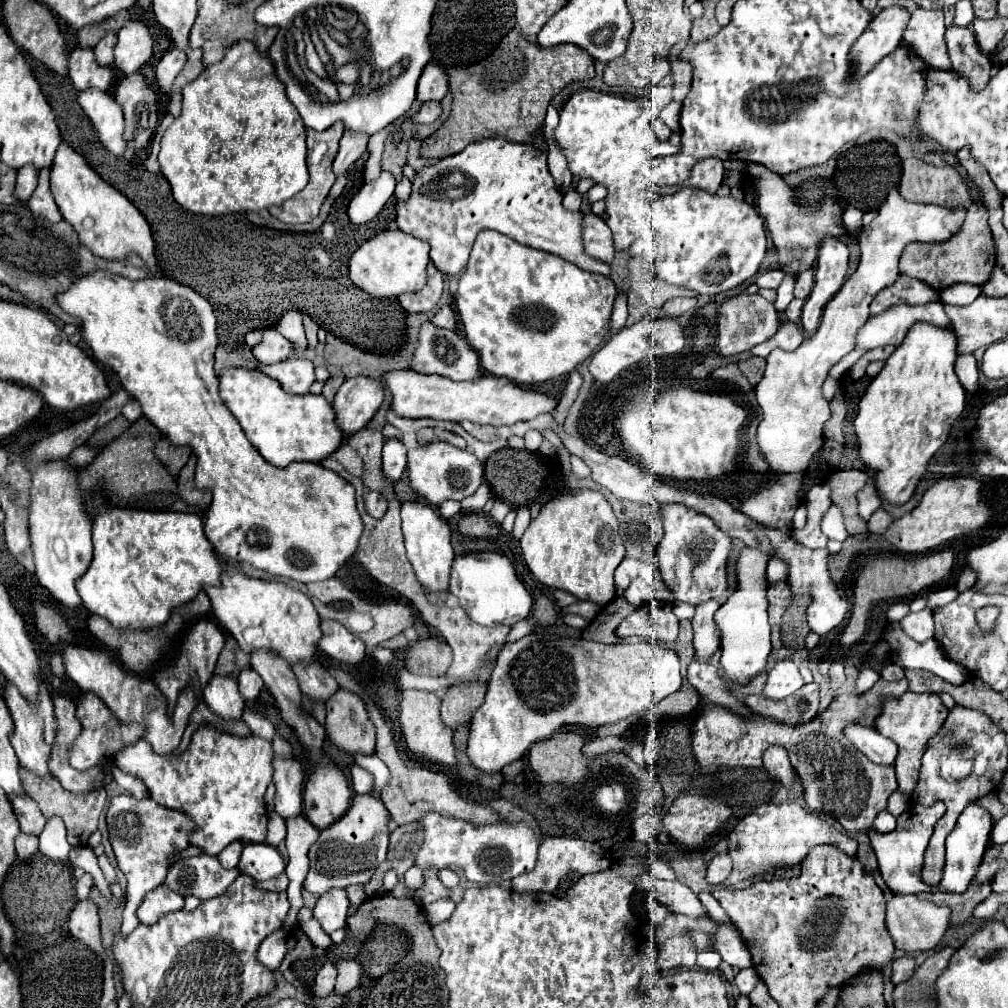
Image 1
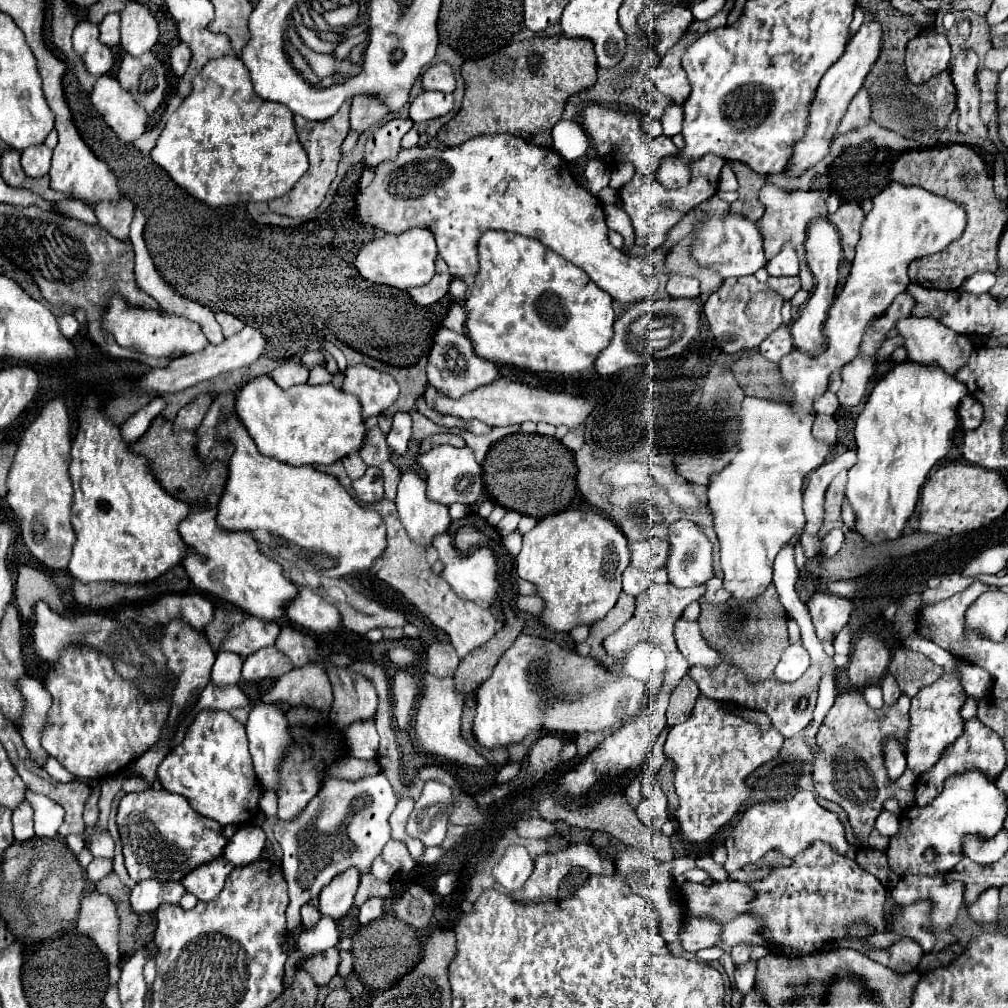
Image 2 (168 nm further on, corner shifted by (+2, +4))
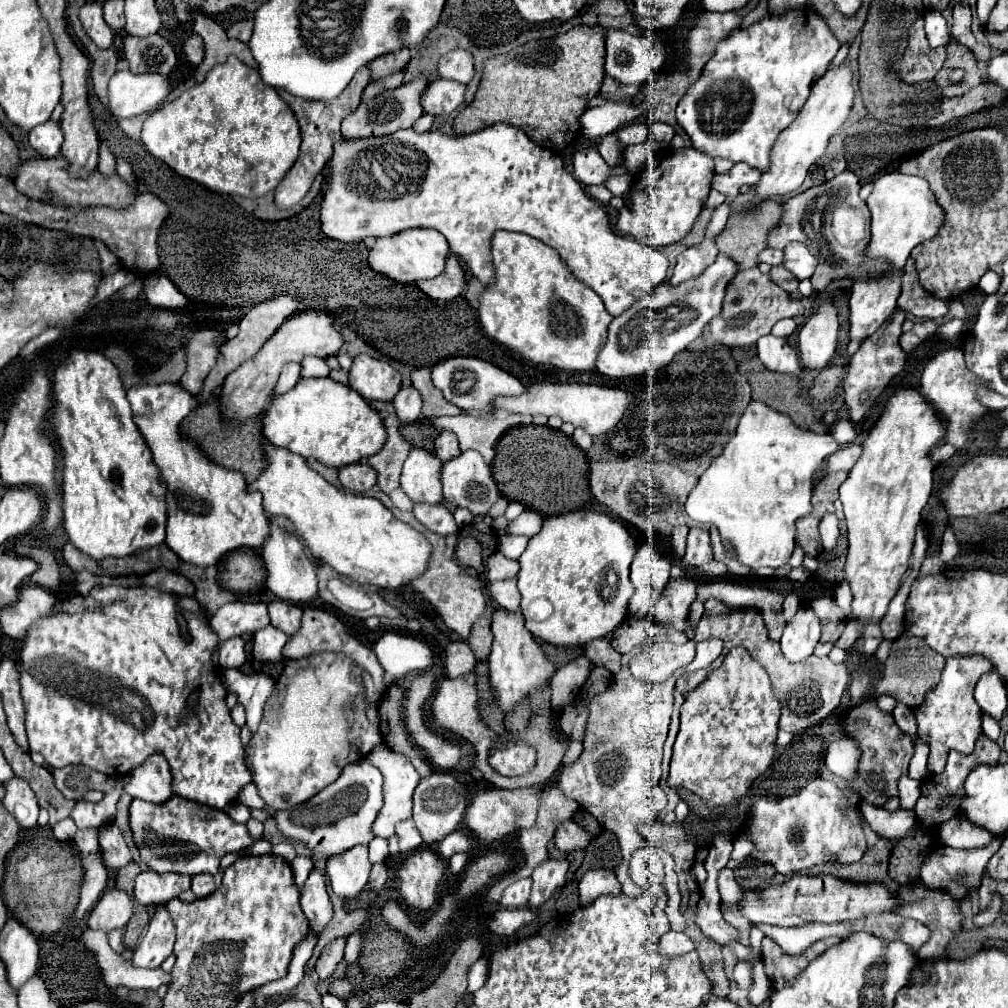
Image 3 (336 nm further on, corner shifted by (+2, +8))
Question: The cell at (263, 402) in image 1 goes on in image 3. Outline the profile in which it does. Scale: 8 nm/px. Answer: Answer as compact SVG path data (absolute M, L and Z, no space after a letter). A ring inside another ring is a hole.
M303 378L289 392L275 396L263 418L265 438L303 458L315 458L325 466L341 468L361 462L383 448L387 430L383 418L367 400L331 378Z

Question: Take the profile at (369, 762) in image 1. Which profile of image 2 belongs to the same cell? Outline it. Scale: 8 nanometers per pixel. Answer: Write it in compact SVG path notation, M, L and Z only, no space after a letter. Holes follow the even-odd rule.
M373 720L351 724L345 732L345 744L351 756L373 760L379 750L379 734L375 730Z

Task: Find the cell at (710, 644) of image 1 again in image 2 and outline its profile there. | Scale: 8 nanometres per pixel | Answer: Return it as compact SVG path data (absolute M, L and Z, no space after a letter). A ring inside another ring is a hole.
M713 578L707 582L707 594L699 600L701 604L721 604L725 600L729 600L729 592L723 590L723 584L721 584L721 578Z

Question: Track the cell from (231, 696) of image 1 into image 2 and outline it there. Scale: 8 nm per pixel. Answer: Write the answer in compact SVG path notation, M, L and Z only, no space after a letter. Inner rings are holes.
M233 652L217 654L217 660L211 670L211 684L215 686L233 686L241 680L241 664L243 660Z

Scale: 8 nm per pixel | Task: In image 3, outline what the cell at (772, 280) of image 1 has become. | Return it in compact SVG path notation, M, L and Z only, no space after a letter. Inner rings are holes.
M793 242L785 248L785 262L783 266L787 270L791 270L795 274L795 278L799 280L805 280L805 278L811 278L811 274L815 272L815 256L807 250L807 246L799 244L799 242Z

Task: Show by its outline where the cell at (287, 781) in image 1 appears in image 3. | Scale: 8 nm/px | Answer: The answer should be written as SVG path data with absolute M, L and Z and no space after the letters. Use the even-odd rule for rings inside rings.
M223 670L221 682L227 692L235 692L239 696L239 704L243 704L247 710L247 726L251 732L255 732L261 722L265 702L274 690L275 681L260 672L245 676L239 670Z

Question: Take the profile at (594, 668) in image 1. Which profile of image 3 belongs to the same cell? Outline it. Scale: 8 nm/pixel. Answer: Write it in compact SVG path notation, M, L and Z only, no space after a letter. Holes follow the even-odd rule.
M497 608L493 612L493 650L489 654L489 672L491 672L491 686L495 690L497 704L503 712L511 712L531 690L549 682L555 674L553 664L545 658L541 646L531 638L531 634L523 626L523 614L511 612L505 608Z

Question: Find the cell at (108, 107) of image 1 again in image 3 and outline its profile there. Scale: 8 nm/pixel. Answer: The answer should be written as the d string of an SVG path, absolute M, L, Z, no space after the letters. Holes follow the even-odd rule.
M131 70L115 72L111 82L109 82L111 112L117 118L131 118L131 116L139 116L139 114L151 114L153 110L157 110L165 102L171 88L173 88L171 76L165 76L165 74L131 74Z

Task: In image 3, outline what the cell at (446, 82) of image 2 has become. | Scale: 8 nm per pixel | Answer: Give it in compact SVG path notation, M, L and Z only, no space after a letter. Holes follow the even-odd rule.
M463 48L451 50L449 54L445 54L445 56L439 60L437 74L439 74L441 78L449 78L449 80L457 80L457 82L461 82L461 84L469 84L471 78L475 76L473 54L467 52L467 50L463 50Z

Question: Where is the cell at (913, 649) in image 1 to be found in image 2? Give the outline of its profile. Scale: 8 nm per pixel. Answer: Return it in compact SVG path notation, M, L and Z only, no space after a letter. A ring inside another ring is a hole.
M963 660L955 662L955 670L959 672L959 680L961 680L961 686L965 688L967 696L971 696L971 698L987 698L991 694L993 680L985 670L981 670L975 664L963 662Z

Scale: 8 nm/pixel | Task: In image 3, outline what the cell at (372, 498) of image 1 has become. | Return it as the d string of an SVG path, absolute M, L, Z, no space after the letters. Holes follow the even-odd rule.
M349 464L339 470L339 482L351 492L365 494L377 484L377 472L369 464Z

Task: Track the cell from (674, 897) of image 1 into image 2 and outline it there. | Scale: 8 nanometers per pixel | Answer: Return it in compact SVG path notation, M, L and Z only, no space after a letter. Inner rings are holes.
M727 880L723 884L695 884L683 882L679 888L685 908L689 914L709 914L715 922L723 924L737 914L745 914L749 910L749 902L753 900L753 890L743 882Z

